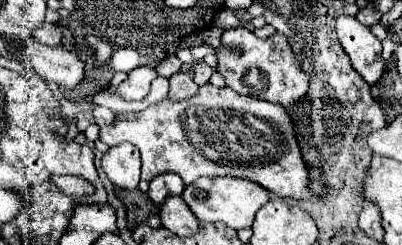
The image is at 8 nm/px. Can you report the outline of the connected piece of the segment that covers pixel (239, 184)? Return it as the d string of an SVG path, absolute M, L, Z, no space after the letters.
M201 177L185 187L183 199L189 205L189 209L193 209L201 223L221 221L233 229L243 229L253 225L255 213L269 201L269 191L265 191L257 183L237 177Z

